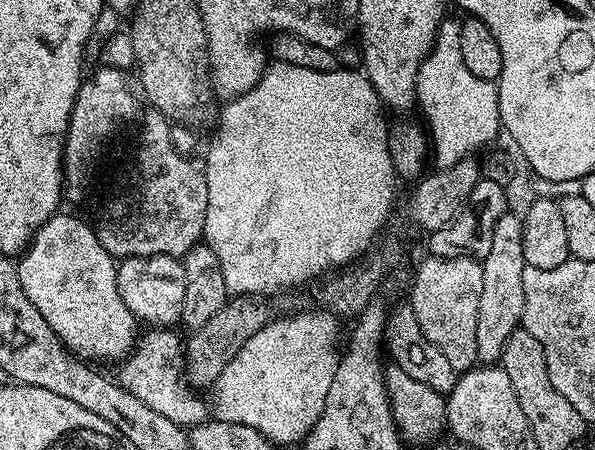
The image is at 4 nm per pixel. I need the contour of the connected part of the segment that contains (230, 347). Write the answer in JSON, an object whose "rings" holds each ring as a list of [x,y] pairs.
{"rings":[[[251,295],[230,298],[223,309],[219,309],[219,313],[207,321],[207,325],[188,336],[190,339],[187,339],[183,347],[183,374],[190,387],[212,388],[216,384],[225,366],[237,356],[239,349],[243,349],[245,342],[271,322],[269,303],[268,298]]]}

